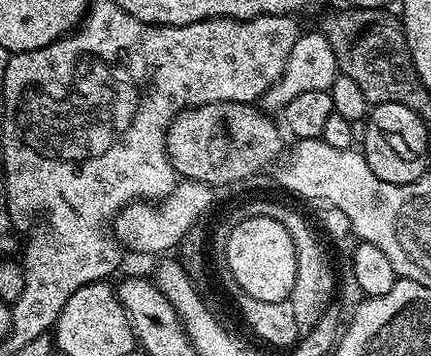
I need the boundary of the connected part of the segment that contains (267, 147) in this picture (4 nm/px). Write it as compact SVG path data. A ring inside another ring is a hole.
M216 101L178 113L165 136L169 162L178 178L218 187L245 181L263 172L265 165L272 166L282 156L282 130L257 107L247 101Z

